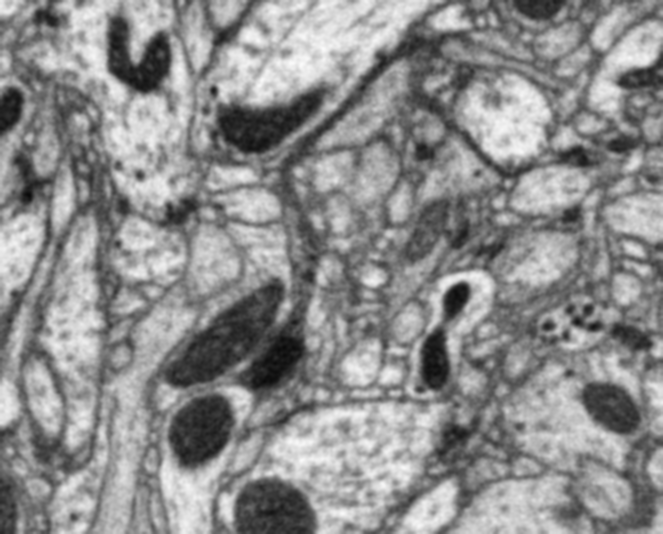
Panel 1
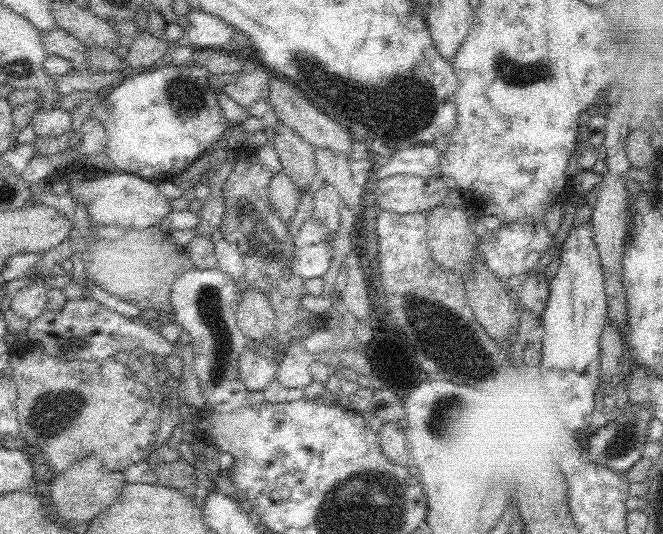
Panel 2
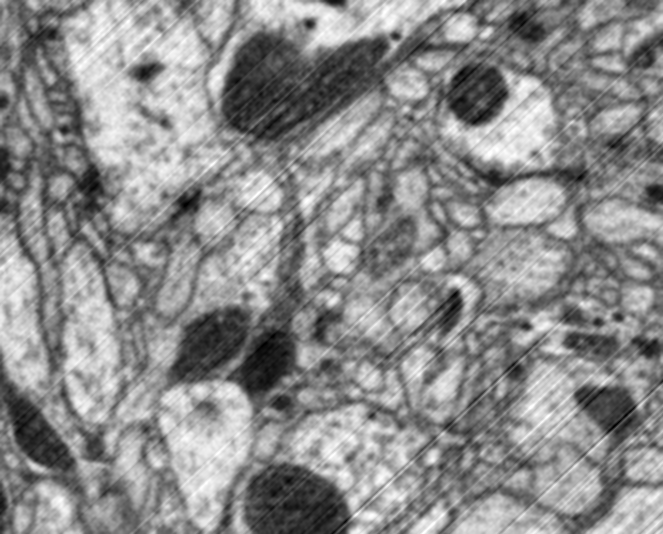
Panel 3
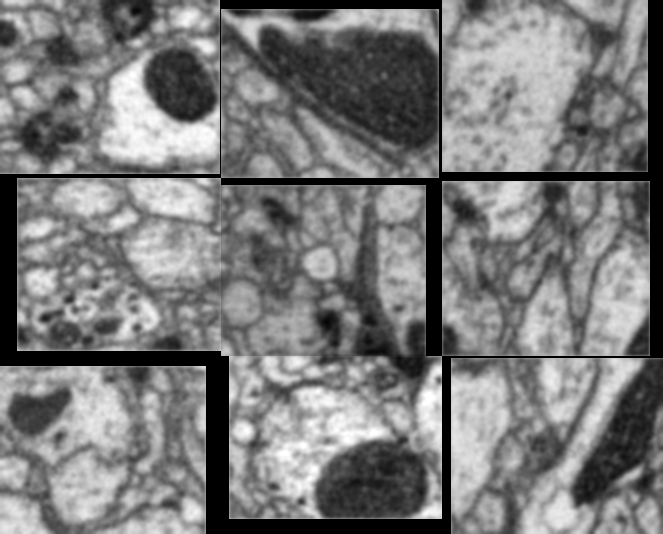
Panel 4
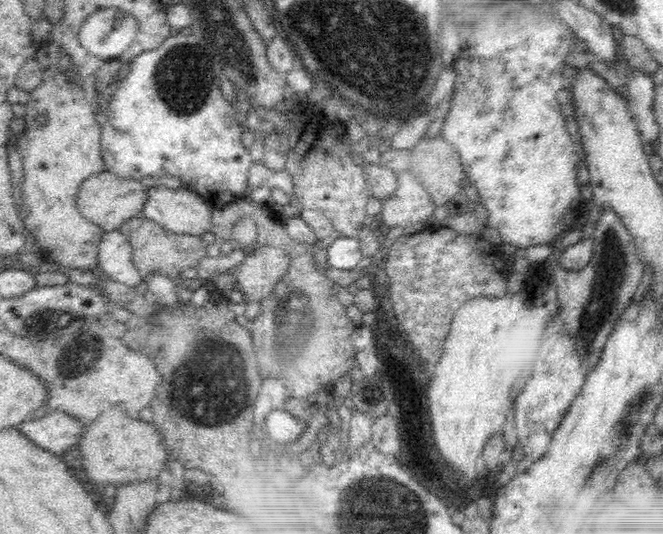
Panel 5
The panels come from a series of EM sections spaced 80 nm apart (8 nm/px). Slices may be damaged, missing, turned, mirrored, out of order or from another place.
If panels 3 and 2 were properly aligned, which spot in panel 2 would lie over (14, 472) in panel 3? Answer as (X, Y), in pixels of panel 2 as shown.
(648, 472)

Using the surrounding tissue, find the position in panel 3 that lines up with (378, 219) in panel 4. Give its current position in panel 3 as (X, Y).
(277, 207)

